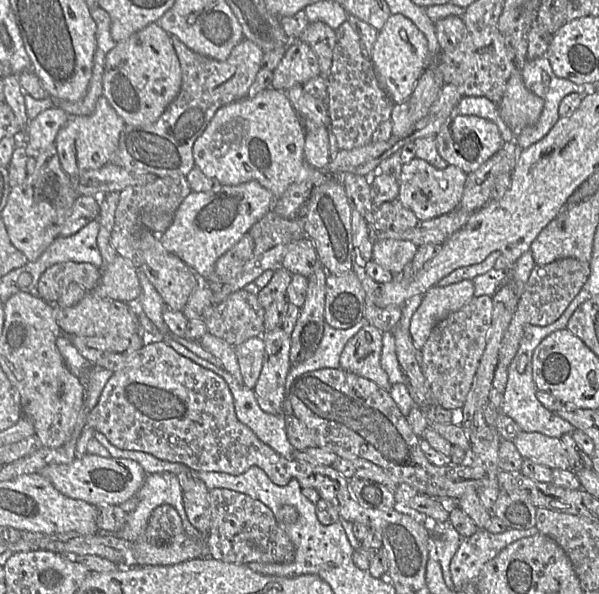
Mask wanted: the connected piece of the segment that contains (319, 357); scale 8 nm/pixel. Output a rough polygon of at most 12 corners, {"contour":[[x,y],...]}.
{"contour":[[324,325],[314,354],[291,368],[286,381],[308,372],[340,368],[346,343],[365,325],[348,329]]}

